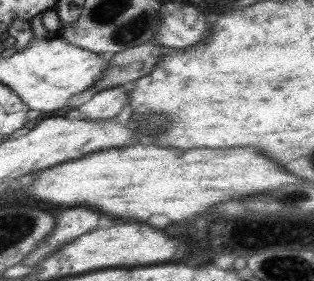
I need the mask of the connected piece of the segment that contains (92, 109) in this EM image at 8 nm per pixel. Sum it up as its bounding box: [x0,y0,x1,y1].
[78,87,130,122]

